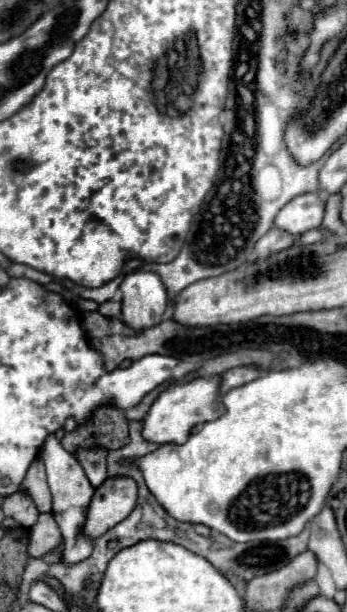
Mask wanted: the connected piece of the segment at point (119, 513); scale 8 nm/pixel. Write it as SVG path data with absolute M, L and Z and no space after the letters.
M107 477L95 491L87 511L85 535L99 537L123 521L137 503L137 483L131 477Z

